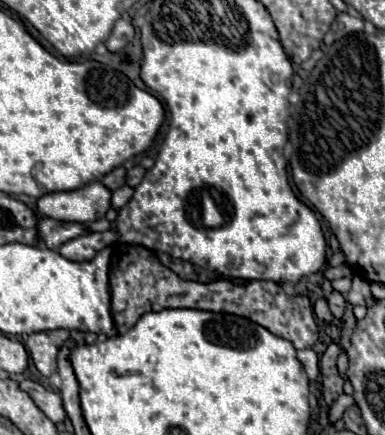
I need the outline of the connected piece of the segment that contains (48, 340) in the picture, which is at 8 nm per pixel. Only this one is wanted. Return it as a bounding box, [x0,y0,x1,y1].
[26,329,70,377]

